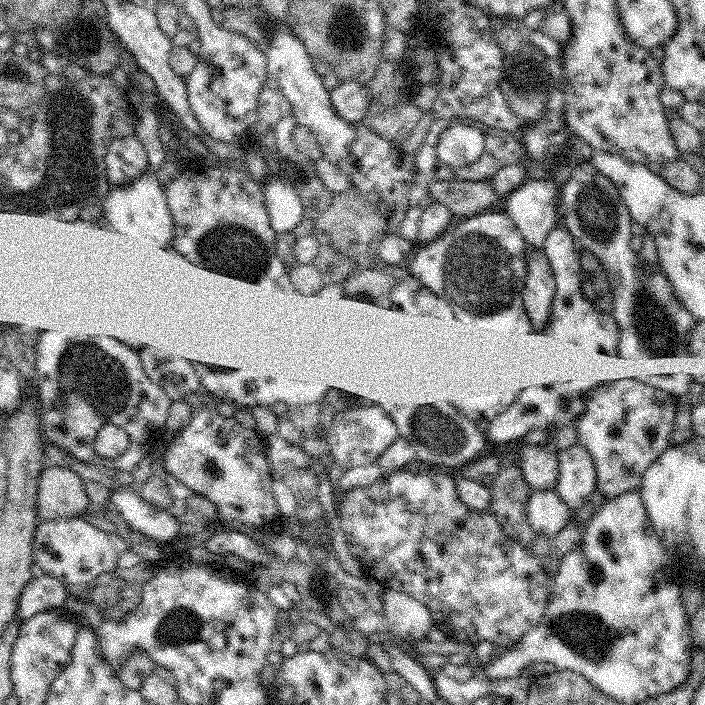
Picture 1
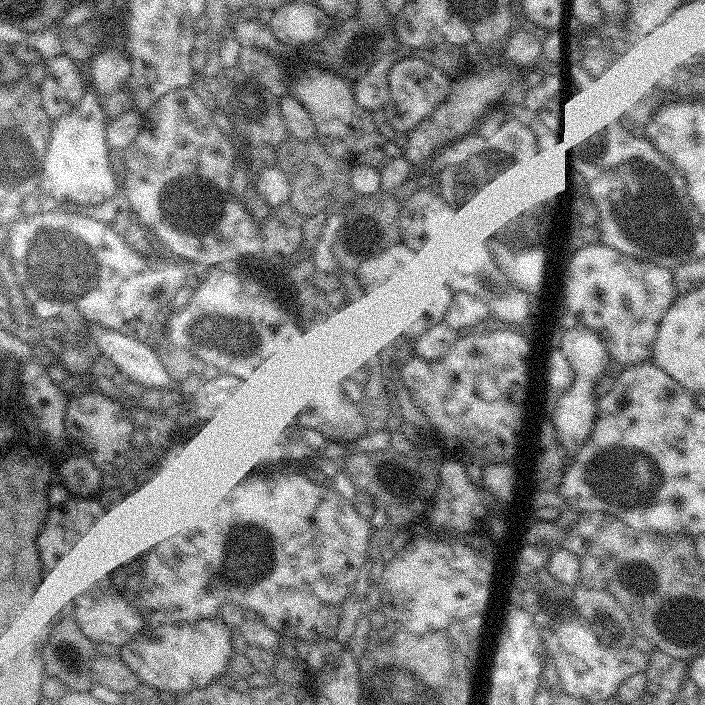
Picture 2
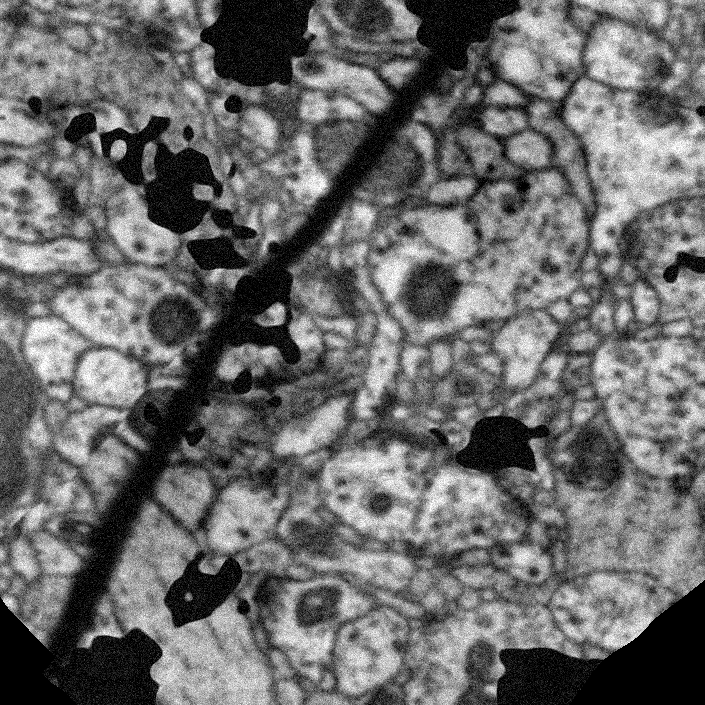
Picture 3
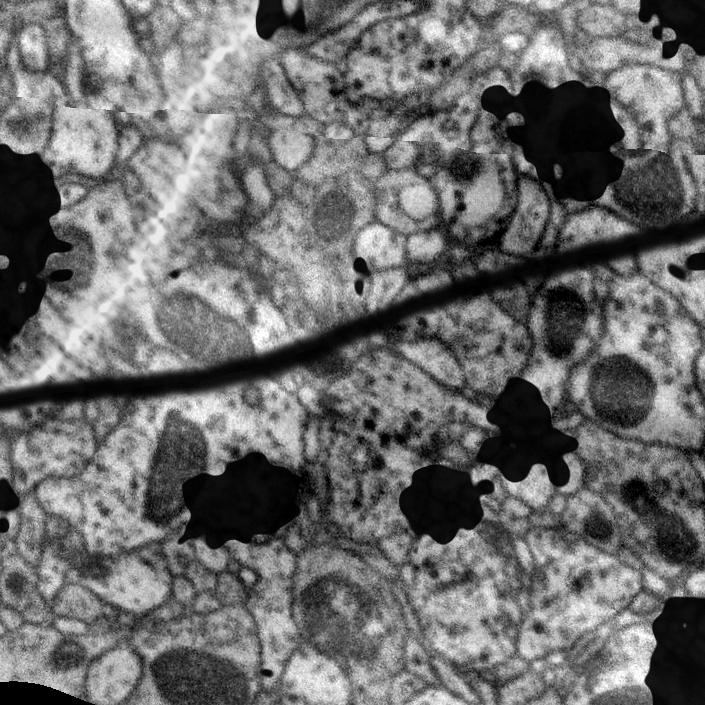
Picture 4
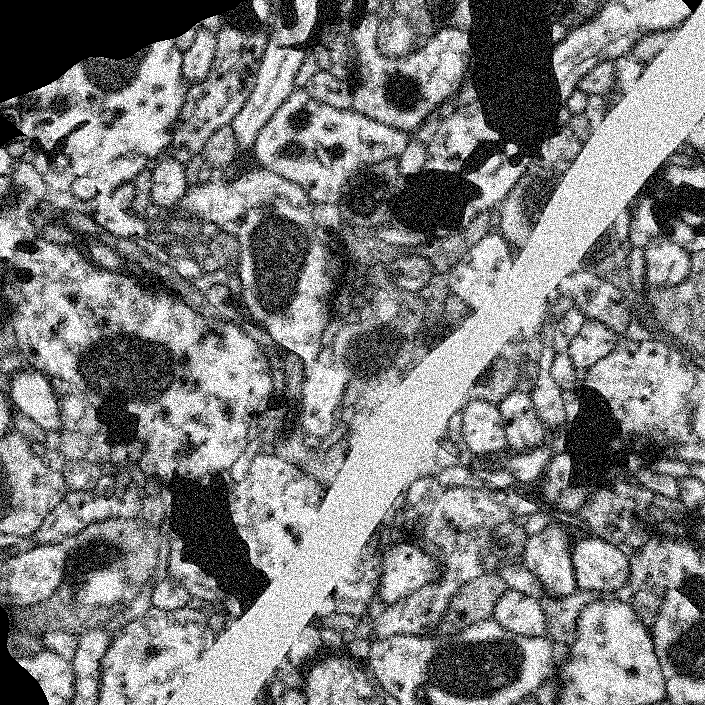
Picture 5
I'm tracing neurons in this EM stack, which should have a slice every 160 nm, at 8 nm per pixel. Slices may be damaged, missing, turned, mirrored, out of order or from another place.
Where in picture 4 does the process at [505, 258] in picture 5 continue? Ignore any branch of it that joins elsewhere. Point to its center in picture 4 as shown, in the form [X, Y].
[291, 146]

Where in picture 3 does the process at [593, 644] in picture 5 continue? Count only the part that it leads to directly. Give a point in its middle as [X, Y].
[538, 52]

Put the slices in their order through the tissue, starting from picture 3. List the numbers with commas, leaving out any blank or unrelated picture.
3, 1, 2, 4, 5

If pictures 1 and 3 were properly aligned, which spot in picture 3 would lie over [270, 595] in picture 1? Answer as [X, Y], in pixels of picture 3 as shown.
[414, 421]

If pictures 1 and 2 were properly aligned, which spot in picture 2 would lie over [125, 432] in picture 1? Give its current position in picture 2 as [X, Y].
[146, 297]

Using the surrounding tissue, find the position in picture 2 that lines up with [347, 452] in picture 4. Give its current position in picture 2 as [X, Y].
[413, 554]

